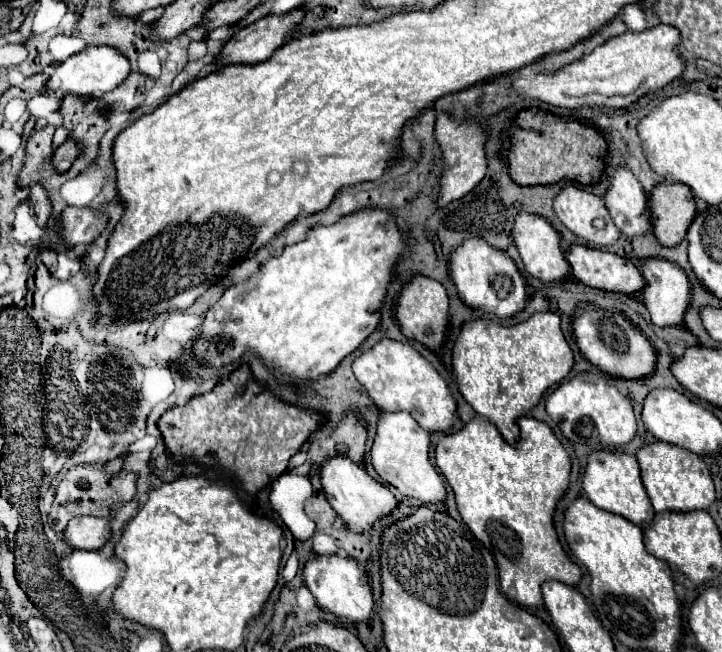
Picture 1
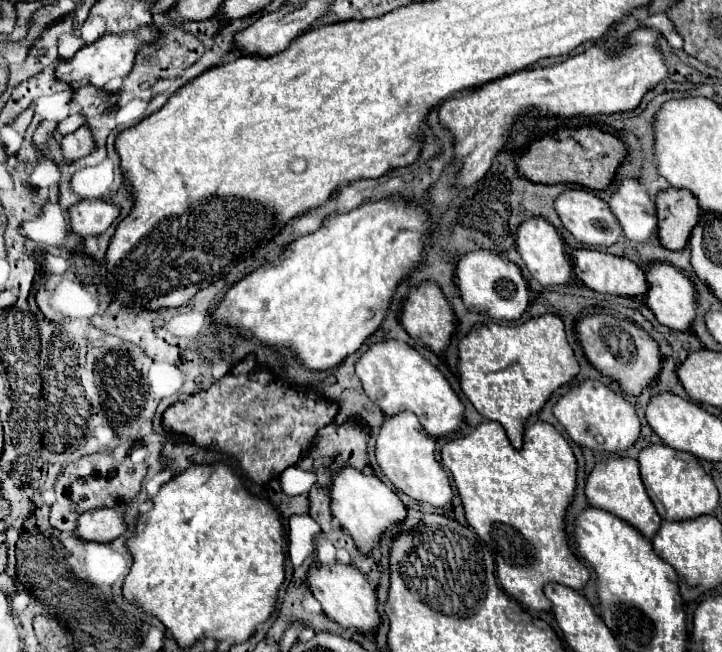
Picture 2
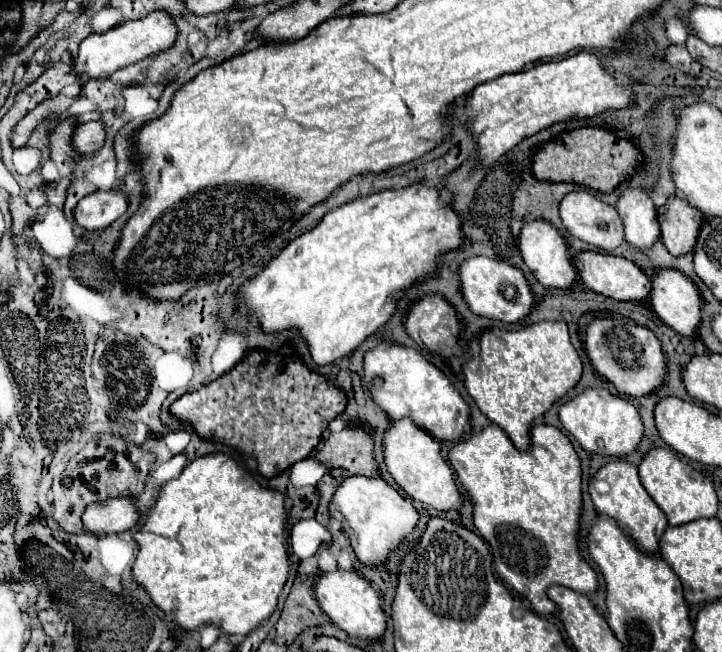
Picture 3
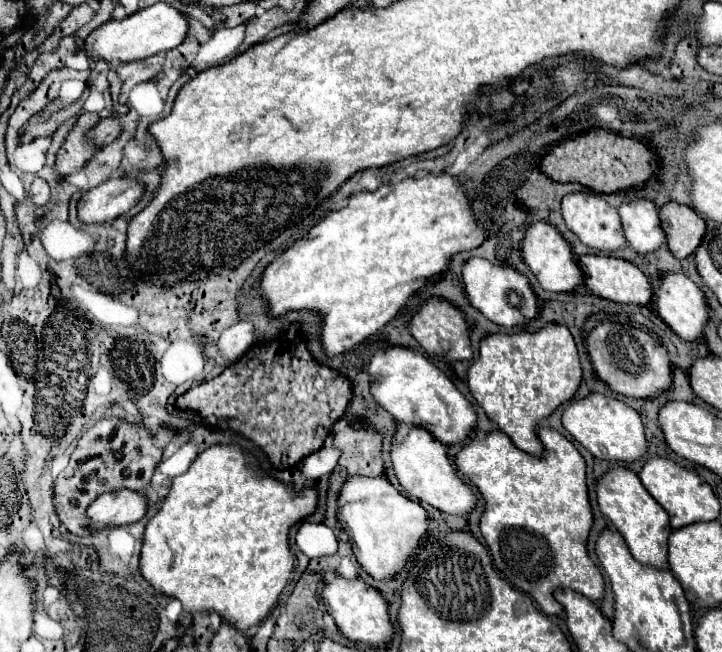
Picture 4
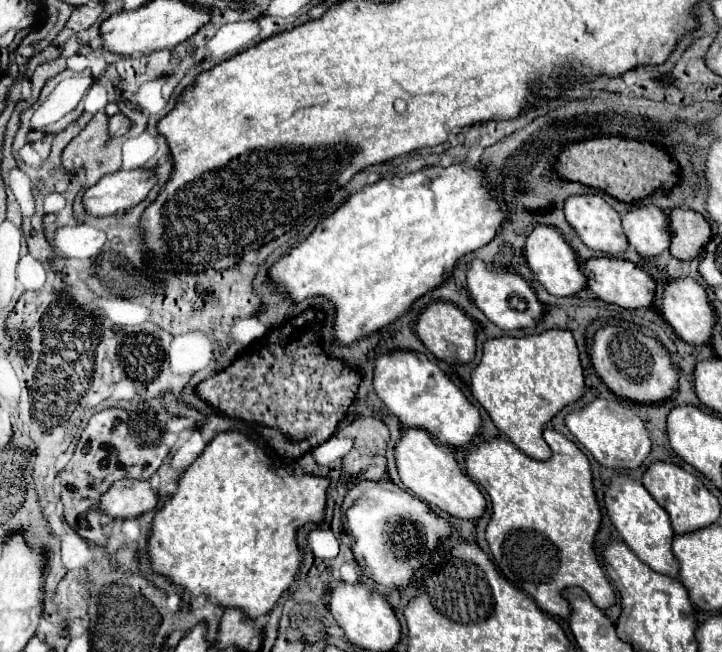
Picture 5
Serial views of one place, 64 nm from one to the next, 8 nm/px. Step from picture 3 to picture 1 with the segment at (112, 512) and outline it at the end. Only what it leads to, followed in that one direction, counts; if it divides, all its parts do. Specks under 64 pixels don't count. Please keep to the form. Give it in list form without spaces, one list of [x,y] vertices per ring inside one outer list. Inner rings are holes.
[[[74,518],[64,530],[64,542],[74,550],[100,550],[108,538],[108,518]]]

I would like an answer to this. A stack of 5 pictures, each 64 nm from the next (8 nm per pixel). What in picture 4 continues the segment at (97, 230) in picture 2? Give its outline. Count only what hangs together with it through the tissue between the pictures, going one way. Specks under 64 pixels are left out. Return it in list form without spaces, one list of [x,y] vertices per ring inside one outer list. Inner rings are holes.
[[[114,178],[88,190],[78,200],[78,218],[84,224],[106,224],[126,214],[144,194],[134,178]]]

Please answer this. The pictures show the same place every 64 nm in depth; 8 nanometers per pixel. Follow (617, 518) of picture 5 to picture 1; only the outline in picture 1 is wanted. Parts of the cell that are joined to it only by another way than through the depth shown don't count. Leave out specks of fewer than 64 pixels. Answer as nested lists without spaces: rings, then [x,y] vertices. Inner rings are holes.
[[[594,450],[586,456],[586,470],[582,476],[582,492],[584,496],[596,504],[602,510],[608,510],[612,514],[624,516],[630,522],[636,522],[638,526],[652,522],[654,510],[646,496],[646,490],[640,480],[640,468],[636,462],[636,456],[616,452],[616,450]],[[598,462],[598,466],[594,466]]]

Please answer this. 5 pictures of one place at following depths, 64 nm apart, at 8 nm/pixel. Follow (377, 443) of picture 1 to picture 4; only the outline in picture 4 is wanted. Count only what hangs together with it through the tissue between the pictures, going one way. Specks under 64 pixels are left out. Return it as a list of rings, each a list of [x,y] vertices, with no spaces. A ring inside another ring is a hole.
[[[398,422],[396,432],[392,436],[390,460],[392,460],[392,468],[394,468],[394,474],[400,482],[400,486],[408,492],[410,498],[426,502],[446,514],[456,514],[456,516],[464,516],[474,508],[476,496],[474,496],[470,484],[466,484],[454,472],[452,464],[448,462],[448,456],[446,456],[446,446],[442,442],[438,442],[434,436],[430,436],[426,430],[416,428],[412,424]]]

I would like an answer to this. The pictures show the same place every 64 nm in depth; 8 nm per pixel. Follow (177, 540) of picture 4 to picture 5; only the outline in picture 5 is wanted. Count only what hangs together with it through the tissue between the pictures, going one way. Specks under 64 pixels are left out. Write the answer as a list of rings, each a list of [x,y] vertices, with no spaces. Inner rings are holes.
[[[242,432],[218,434],[204,448],[204,452],[196,458],[196,462],[182,474],[182,478],[178,480],[178,488],[172,494],[172,498],[166,502],[166,506],[156,512],[156,516],[152,520],[150,536],[148,536],[148,562],[150,562],[150,568],[152,568],[154,574],[158,574],[158,576],[170,580],[172,584],[180,586],[184,590],[184,594],[188,594],[190,598],[206,596],[208,600],[212,600],[214,604],[218,604],[222,608],[236,608],[236,610],[240,610],[250,620],[256,620],[258,616],[266,616],[272,610],[272,606],[278,602],[280,594],[294,582],[294,576],[296,576],[298,564],[300,564],[300,550],[298,550],[298,544],[296,544],[296,530],[302,528],[304,524],[318,524],[324,518],[326,488],[328,488],[328,480],[326,478],[296,476],[296,474],[290,474],[286,468],[282,468],[278,464],[272,464],[268,454],[254,440],[246,438]]]

